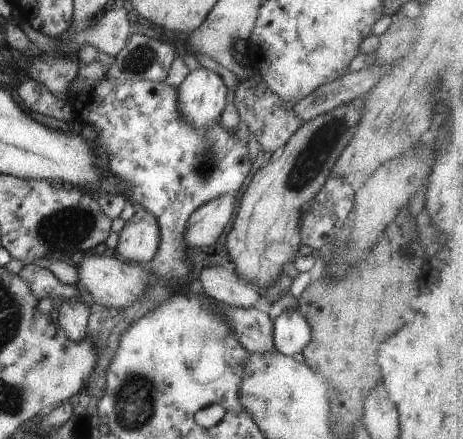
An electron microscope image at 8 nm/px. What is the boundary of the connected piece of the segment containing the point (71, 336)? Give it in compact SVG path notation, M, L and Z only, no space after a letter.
M64 300L59 308L58 326L61 332L65 332L67 340L79 342L87 335L88 319L90 316L90 308L79 300Z

